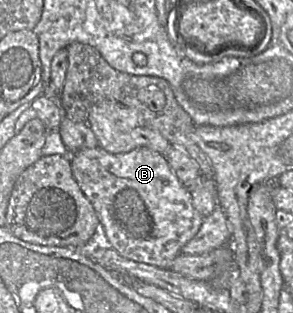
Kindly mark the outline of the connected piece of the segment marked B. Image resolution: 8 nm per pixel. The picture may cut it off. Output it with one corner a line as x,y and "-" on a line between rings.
96,147
74,153
71,166
76,182
98,215
110,248
129,261
171,270
173,261
198,233
205,217
194,208
189,189
172,171
165,156
148,148
112,154

